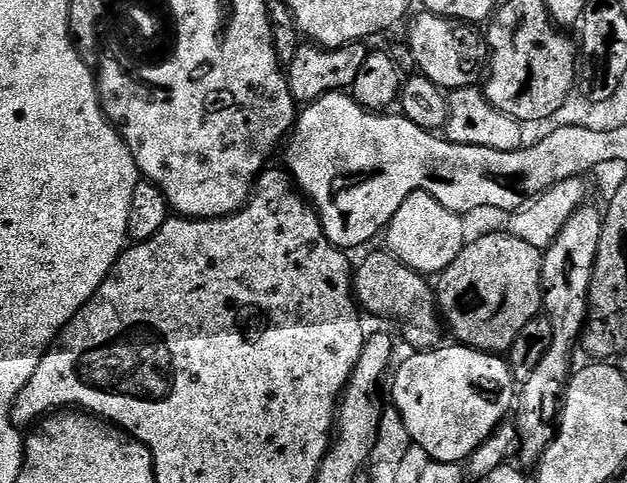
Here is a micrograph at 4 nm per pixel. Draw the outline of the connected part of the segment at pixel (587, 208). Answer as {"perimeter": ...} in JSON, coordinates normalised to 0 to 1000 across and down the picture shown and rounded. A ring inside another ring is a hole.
{"perimeter":[[[931,422],[914,439],[914,447],[904,451],[901,472],[880,497],[877,509],[866,520],[866,553],[863,555],[863,596],[866,598],[866,640],[864,648],[876,663],[882,679],[882,712],[876,729],[856,754],[856,762],[842,783],[833,791],[825,807],[825,857],[828,861],[818,870],[818,880],[828,894],[825,917],[825,948],[836,967],[858,967],[860,948],[876,928],[876,919],[885,909],[885,892],[892,878],[892,851],[898,836],[898,810],[904,803],[904,793],[911,787],[914,756],[911,758],[911,731],[917,716],[925,714],[930,698],[930,677],[936,665],[936,615],[943,594],[943,573],[949,553],[949,532],[952,530],[952,505],[959,497],[959,472],[962,470],[962,447],[957,429]]]}

